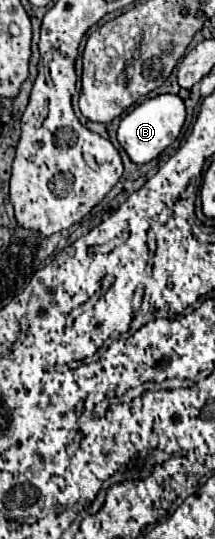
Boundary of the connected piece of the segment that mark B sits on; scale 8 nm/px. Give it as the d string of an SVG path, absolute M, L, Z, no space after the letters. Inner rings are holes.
M160 94L156 98L144 100L122 118L118 126L118 142L134 164L148 164L154 158L158 158L178 138L184 120L186 120L186 108L180 96Z

